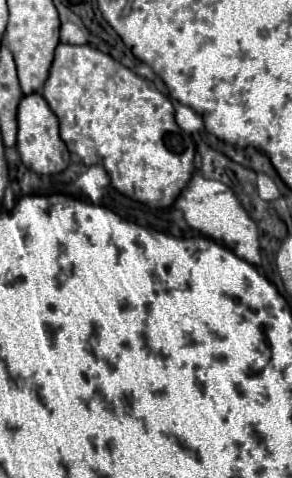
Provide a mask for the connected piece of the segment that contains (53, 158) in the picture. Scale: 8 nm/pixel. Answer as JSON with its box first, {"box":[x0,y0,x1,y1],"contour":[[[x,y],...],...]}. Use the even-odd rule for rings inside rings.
{"box":[17,93,69,175],"contour":[[[41,93],[23,95],[17,109],[17,151],[21,155],[21,161],[25,167],[39,175],[53,175],[67,167],[69,163],[69,151],[65,143],[59,137],[59,125],[57,117],[49,109],[47,101],[41,97]]]}

